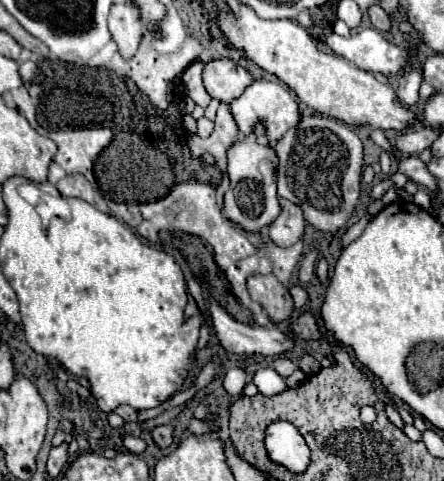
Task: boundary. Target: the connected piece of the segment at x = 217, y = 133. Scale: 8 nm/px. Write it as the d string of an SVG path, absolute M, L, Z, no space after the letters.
M220 103L216 119L214 119L214 131L210 137L202 139L198 135L192 135L188 141L188 147L206 147L206 153L212 153L216 157L218 167L226 169L226 149L240 137L240 129L230 113L230 107L226 103Z

